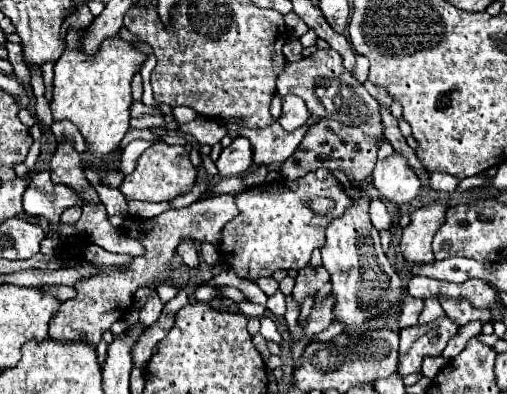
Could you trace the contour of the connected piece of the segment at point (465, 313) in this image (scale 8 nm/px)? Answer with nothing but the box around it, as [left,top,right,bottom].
[438,296,490,326]

